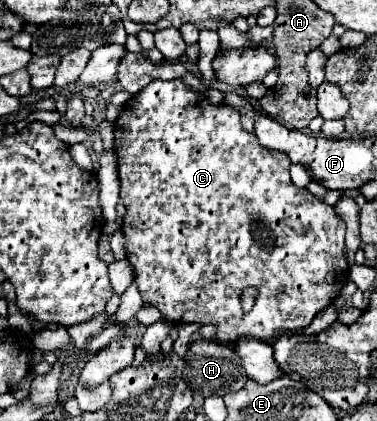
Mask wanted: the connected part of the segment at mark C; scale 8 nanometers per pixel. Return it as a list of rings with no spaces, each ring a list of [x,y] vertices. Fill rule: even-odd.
[[[156,80],[154,84],[148,84],[146,88],[142,88],[142,92],[134,94],[124,110],[118,116],[118,124],[114,122],[116,130],[114,130],[114,150],[118,156],[118,174],[120,174],[120,198],[126,206],[126,214],[124,214],[124,222],[122,222],[122,232],[126,238],[126,252],[128,252],[128,262],[134,270],[134,280],[136,286],[140,290],[140,296],[144,300],[146,306],[156,306],[164,320],[170,322],[198,322],[198,324],[216,324],[218,332],[216,332],[216,340],[218,342],[228,342],[232,344],[234,340],[238,340],[238,336],[252,336],[258,340],[270,340],[274,338],[278,332],[290,330],[290,332],[298,332],[302,328],[306,328],[312,318],[324,310],[328,304],[332,304],[332,300],[340,294],[342,286],[348,280],[348,262],[344,256],[344,232],[346,232],[346,224],[342,224],[342,220],[336,216],[334,208],[320,202],[316,196],[312,196],[308,190],[296,188],[290,180],[290,158],[284,152],[276,152],[276,150],[268,150],[262,148],[258,144],[258,138],[246,130],[242,130],[240,126],[240,114],[238,110],[230,108],[228,104],[210,104],[208,96],[202,92],[192,90],[190,86],[186,86],[182,80],[170,80],[170,82],[162,82]],[[244,288],[256,288],[256,304],[252,306],[252,310],[246,314],[242,312],[240,304],[242,304],[242,290]]]

